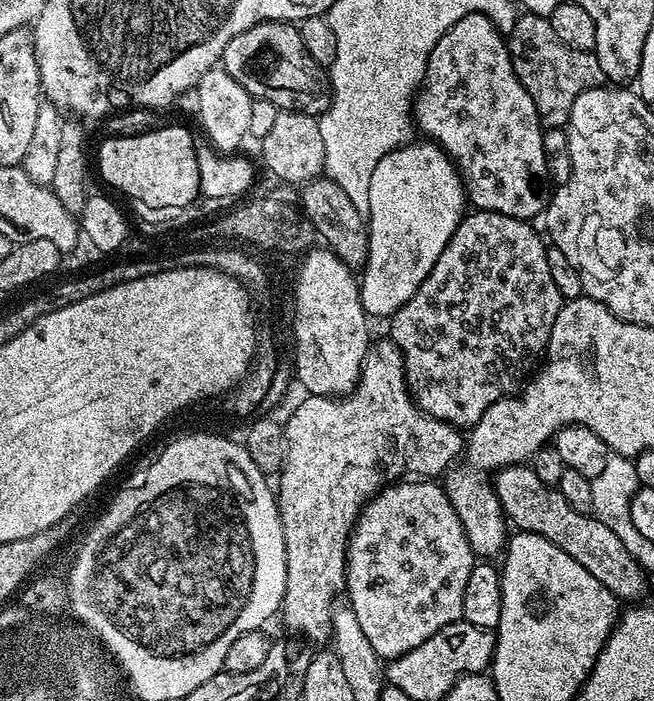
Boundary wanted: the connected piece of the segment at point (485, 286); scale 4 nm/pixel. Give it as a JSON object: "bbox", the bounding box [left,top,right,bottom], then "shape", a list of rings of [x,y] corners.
{"bbox":[390,210,562,430],"shape":[[[479,210],[469,211],[454,230],[453,237],[446,243],[438,260],[434,262],[433,269],[418,286],[417,292],[390,317],[390,323],[392,323],[390,338],[396,343],[404,359],[408,393],[416,401],[420,411],[425,412],[427,416],[453,424],[455,428],[461,430],[471,430],[478,422],[478,418],[482,418],[482,414],[486,414],[486,410],[490,406],[494,406],[494,402],[515,397],[523,389],[530,373],[537,367],[541,357],[545,355],[548,339],[554,326],[554,318],[558,318],[562,297],[558,294],[558,286],[554,286],[554,278],[550,278],[550,262],[545,237],[541,233],[540,237],[532,227],[533,225],[529,221],[510,218],[506,214]]]}

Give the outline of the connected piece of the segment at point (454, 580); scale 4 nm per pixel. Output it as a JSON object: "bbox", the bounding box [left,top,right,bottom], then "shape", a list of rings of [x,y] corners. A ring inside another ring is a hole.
{"bbox":[346,478,474,662],"shape":[[[408,478],[403,482],[390,484],[388,487],[380,489],[369,500],[368,505],[361,510],[355,526],[352,527],[352,536],[348,540],[348,567],[346,569],[346,600],[354,610],[359,624],[362,625],[370,646],[374,646],[374,654],[378,654],[381,661],[384,662],[396,660],[402,654],[410,654],[410,650],[414,650],[414,646],[422,646],[422,642],[426,642],[426,638],[438,634],[438,630],[442,630],[442,626],[450,626],[456,620],[461,619],[462,593],[466,591],[466,581],[470,579],[473,563],[474,553],[464,533],[462,522],[439,483],[428,478]]]}

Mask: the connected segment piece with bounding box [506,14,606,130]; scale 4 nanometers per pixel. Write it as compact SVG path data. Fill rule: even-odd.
M517 15L514 30L507 33L506 39L514 74L518 74L522 86L526 86L526 94L534 98L540 124L545 130L564 128L570 118L570 106L574 106L574 98L605 83L606 79L595 52L583 52L566 46L566 43L554 34L547 16Z

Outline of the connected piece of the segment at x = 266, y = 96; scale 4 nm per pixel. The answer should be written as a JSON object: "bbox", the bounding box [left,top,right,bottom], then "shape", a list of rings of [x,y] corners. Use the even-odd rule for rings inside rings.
{"bbox":[222,20,330,117],"shape":[[[267,20],[261,24],[250,26],[250,30],[242,30],[238,38],[230,38],[230,46],[226,46],[222,57],[222,66],[226,74],[230,74],[255,99],[269,100],[279,110],[285,112],[304,112],[306,115],[319,117],[328,109],[330,103],[330,76],[325,65],[314,62],[302,46],[300,29],[295,23],[282,20]]]}

